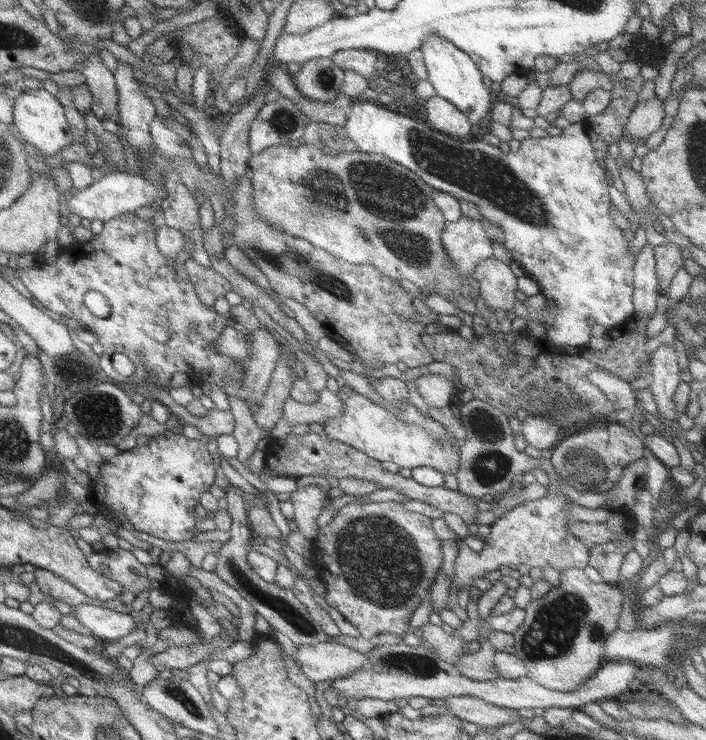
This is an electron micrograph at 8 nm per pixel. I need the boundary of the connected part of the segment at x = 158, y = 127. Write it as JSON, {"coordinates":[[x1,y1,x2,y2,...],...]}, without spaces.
{"coordinates":[[159,115,152,123,151,131,155,140,156,148,159,149,169,160,187,158,194,160,192,148,188,141,174,131,174,128,166,126,166,122]]}

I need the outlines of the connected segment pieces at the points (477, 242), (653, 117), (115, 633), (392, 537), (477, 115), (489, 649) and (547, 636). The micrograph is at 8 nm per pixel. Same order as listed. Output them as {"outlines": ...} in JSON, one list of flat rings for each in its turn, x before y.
{"outlines":[[[460,217,456,222,445,221,444,230,441,234,442,245,448,253,448,259,452,263,454,271,460,275,472,275,476,265,482,260,492,258,493,240,486,236,486,230,481,220]],[[656,96,638,102,624,123,621,138,644,141,652,132,660,129,664,116,663,102]],[[82,604,72,609,72,613,92,630,97,639,118,642,136,630,136,620,130,614,112,610,97,604]],[[396,501,387,502,368,502,368,504,362,503,351,503,344,508,340,508,337,515,332,518,330,524,322,526,320,528,320,535,314,540,317,552,319,554,319,566,317,567,320,580,326,586,326,602,332,607,336,608,354,628,358,629,358,633,363,638,372,638,376,633,383,634,388,632,389,634,405,634,408,630,408,623,410,623,410,618,414,615,414,608,422,602,422,598,428,596,435,579,437,578,441,565,443,562,443,542,432,528,432,519,423,516,422,514,416,514,409,512,407,508,402,506,401,503]],[[436,36,428,38,419,50,422,51,424,63,428,69,428,83,434,88,435,95,454,104,458,110,468,117,472,126,480,124,483,118,486,118,491,112,493,105,490,98,493,98,494,95,490,93,489,83,482,76,472,58,469,58,468,54,453,46,448,40]],[[483,640,477,652,463,655,454,667,458,667,458,672,462,675,477,681,494,680,498,678,494,667,496,652,489,640]],[[572,568,560,572,560,584,544,597,530,601,524,623,513,633,514,655,524,662,526,676,540,686,550,690,572,691,578,689,600,668,603,662,603,645,613,630,617,629,617,620,624,602,623,592,617,585,591,582,583,570]]]}

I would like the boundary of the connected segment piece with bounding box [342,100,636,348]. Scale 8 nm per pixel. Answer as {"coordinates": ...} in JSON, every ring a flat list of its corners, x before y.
{"coordinates":[[354,100,346,114,346,124,342,127,360,153,380,154,408,168,433,189,476,204,484,220,502,228,502,244,512,253,513,260,524,266,529,277,539,286,539,292,546,298,549,308,555,312,554,320,546,327,545,334,554,346,585,348,591,336,588,318,593,317,595,324,609,330,633,316,636,255,630,254,629,239,624,238,622,230,610,216,610,205,613,204,608,194,608,180,605,170,595,158,584,121,568,124,560,135,526,137,521,140,516,153,504,154,499,147,482,140,442,134,424,124,423,120,391,112,377,102]]}

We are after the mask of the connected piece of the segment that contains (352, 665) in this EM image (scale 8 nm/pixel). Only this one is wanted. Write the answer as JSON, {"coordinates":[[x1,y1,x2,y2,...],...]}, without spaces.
{"coordinates":[[336,642,297,647,297,664,314,683,349,676,369,661,367,654]]}

